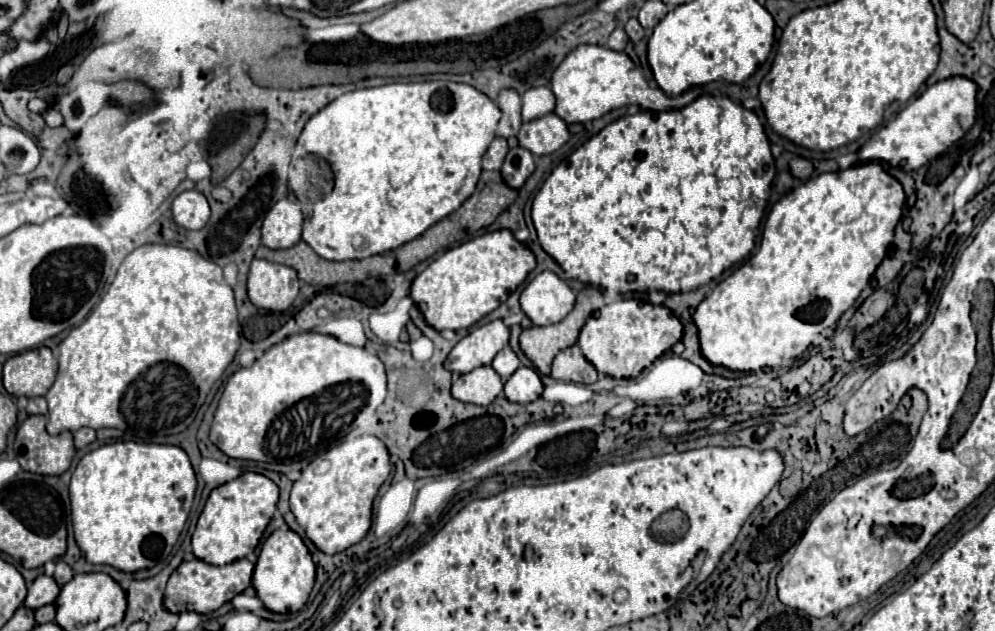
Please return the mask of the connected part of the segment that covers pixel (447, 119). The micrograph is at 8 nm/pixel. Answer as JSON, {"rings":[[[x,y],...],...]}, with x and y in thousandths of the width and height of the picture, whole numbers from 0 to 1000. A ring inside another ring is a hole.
{"rings":[[[426,128],[426,132],[394,132],[394,135],[384,135],[384,138],[372,138],[372,141],[358,141],[352,147],[346,147],[338,154],[334,163],[330,163],[326,173],[322,173],[318,182],[312,185],[308,195],[304,214],[299,217],[299,230],[295,236],[297,252],[310,255],[308,268],[312,274],[312,296],[308,303],[308,319],[306,319],[306,363],[304,363],[304,379],[324,407],[330,414],[348,414],[348,410],[368,410],[386,398],[394,398],[416,376],[424,372],[430,360],[458,334],[474,306],[480,290],[484,261],[482,252],[488,242],[490,230],[496,223],[496,208],[503,192],[503,173],[501,166],[488,154],[484,144],[476,141],[474,135],[468,132],[456,132],[456,128]]]}

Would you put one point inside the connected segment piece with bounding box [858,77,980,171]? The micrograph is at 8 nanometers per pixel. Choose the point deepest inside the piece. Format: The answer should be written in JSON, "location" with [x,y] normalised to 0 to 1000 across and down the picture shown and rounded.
{"location":[947,182]}

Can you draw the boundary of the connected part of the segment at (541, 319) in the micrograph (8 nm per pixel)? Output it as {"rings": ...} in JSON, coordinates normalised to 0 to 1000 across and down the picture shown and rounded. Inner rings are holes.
{"rings":[[[545,429],[527,455],[523,480],[537,515],[555,515],[575,493],[579,468],[559,433]]]}

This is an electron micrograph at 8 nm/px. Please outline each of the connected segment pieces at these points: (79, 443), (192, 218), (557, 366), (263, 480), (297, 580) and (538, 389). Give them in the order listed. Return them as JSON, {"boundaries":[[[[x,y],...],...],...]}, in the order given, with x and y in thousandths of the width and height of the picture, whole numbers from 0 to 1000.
{"boundaries":[[[[84,677],[84,680],[78,680],[78,683],[74,686],[74,705],[76,705],[78,712],[90,705],[94,696],[96,696],[96,683],[94,683],[94,680],[86,680],[86,677]]],[[[191,300],[175,315],[173,338],[177,357],[185,363],[203,363],[211,347],[211,325],[205,306]]],[[[575,547],[559,563],[553,597],[565,604],[579,604],[579,607],[599,607],[601,588],[593,572],[589,572],[583,550]]],[[[245,750],[235,762],[229,762],[217,772],[197,829],[197,842],[193,848],[195,883],[211,895],[229,895],[233,889],[245,886],[253,876],[261,851],[271,829],[279,797],[279,772],[261,750]]],[[[279,838],[263,864],[253,924],[267,965],[275,971],[295,973],[309,956],[316,927],[316,914],[318,914],[318,895],[302,848],[295,845],[293,838]]],[[[523,578],[515,597],[509,601],[507,607],[507,623],[511,629],[511,635],[519,635],[519,639],[531,639],[531,635],[539,635],[547,620],[547,610],[543,604],[543,594],[533,585]]]]}

